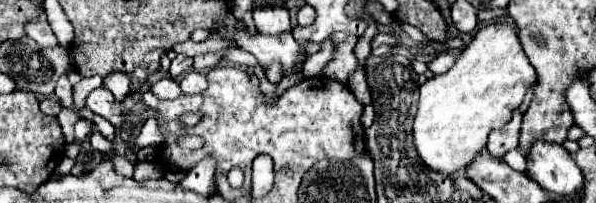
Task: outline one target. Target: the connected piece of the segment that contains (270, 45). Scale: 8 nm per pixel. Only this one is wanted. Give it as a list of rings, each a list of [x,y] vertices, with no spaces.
[[[246,30],[234,34],[236,44],[254,54],[258,64],[262,68],[270,66],[272,62],[278,62],[282,66],[282,74],[300,74],[300,46],[296,44],[294,36],[290,32],[280,34],[280,36],[264,36],[264,34],[254,34],[250,36]]]

